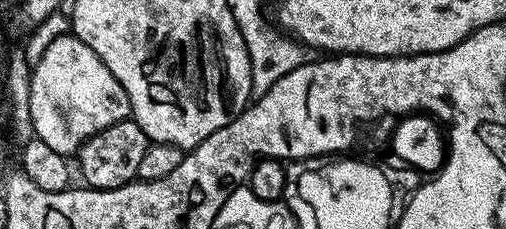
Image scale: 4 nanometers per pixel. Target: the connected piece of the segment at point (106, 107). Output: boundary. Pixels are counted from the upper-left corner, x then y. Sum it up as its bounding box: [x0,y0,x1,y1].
[31,35,131,155]

